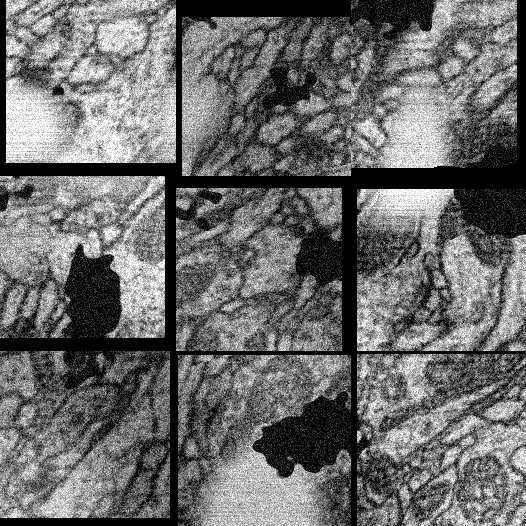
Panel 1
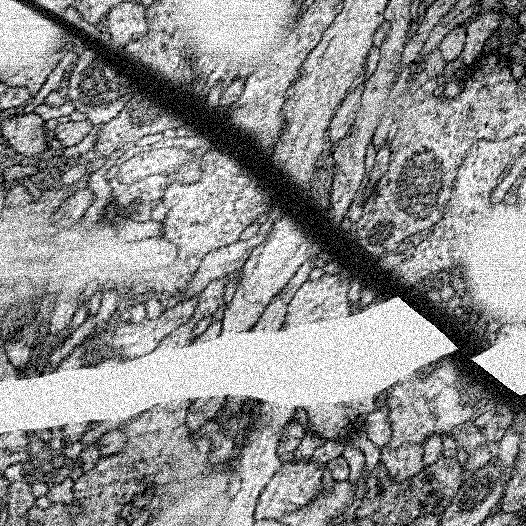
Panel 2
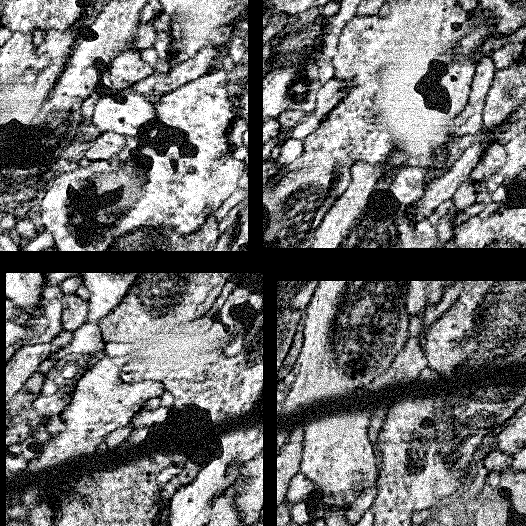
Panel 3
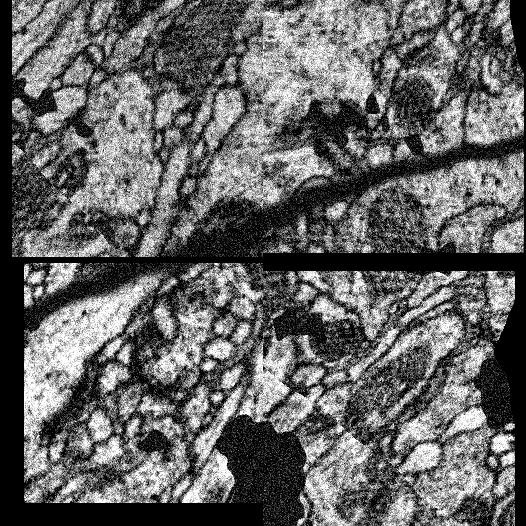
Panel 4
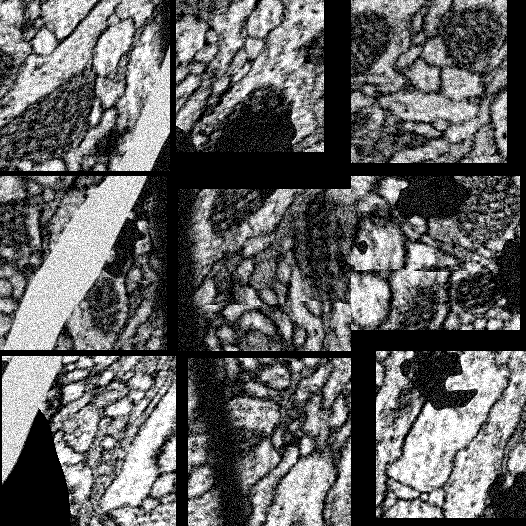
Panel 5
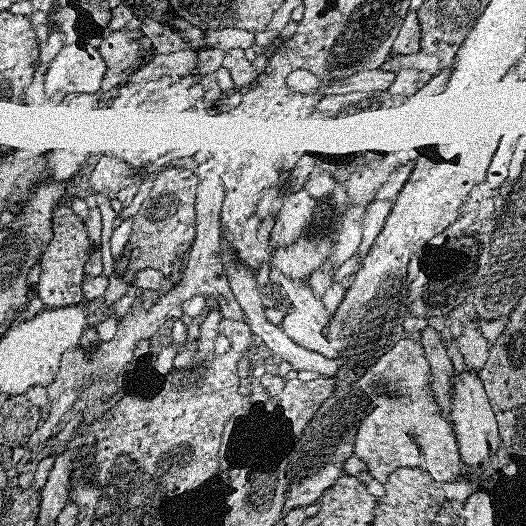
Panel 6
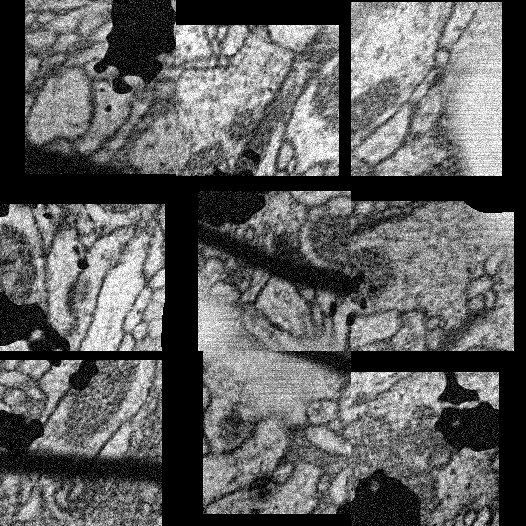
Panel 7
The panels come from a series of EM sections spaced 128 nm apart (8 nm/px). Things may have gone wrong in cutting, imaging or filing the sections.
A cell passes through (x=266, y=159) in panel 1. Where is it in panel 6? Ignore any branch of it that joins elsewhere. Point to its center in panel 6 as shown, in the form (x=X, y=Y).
(x=407, y=43)

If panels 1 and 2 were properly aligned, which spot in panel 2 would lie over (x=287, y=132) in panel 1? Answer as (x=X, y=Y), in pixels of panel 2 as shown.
(x=470, y=45)

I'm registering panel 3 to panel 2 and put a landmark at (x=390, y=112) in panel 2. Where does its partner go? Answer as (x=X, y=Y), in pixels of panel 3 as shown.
(x=456, y=206)

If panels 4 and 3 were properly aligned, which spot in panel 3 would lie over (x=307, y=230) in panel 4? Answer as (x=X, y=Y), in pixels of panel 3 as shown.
(x=410, y=315)

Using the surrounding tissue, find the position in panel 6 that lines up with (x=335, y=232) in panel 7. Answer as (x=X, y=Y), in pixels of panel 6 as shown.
(x=334, y=114)

